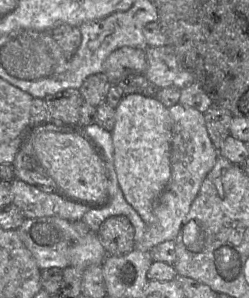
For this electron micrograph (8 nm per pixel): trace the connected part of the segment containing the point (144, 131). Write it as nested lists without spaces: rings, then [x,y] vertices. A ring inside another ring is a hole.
[[[130,94],[123,97],[115,110],[116,122],[111,137],[118,184],[127,203],[149,225],[154,222],[156,201],[171,176],[172,121],[169,109],[155,97]]]

